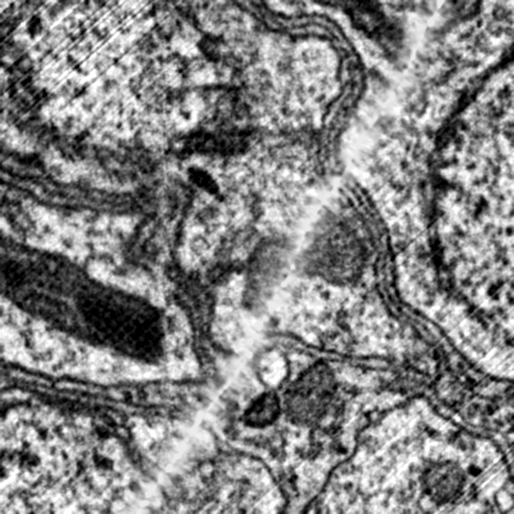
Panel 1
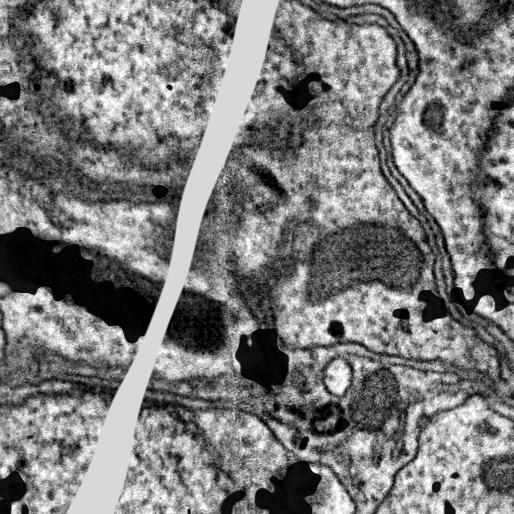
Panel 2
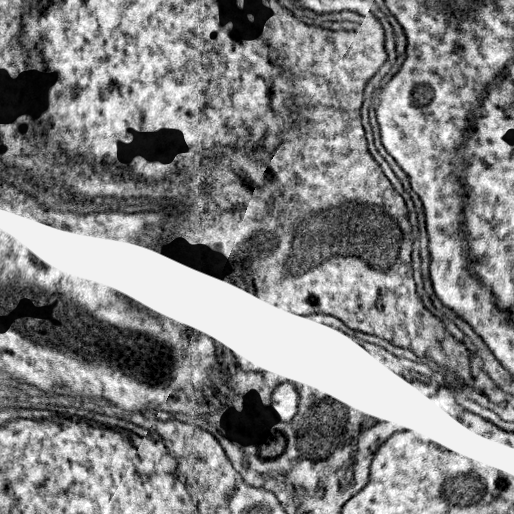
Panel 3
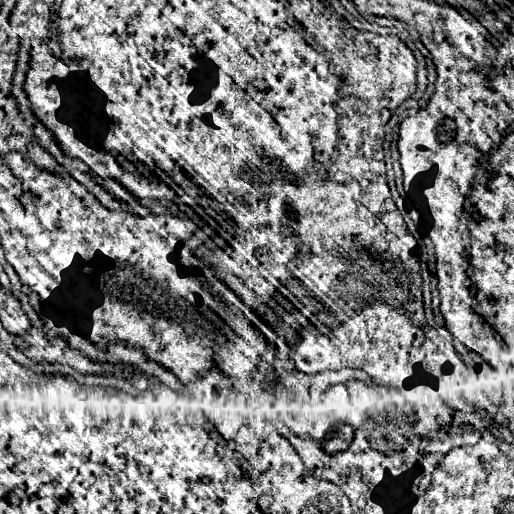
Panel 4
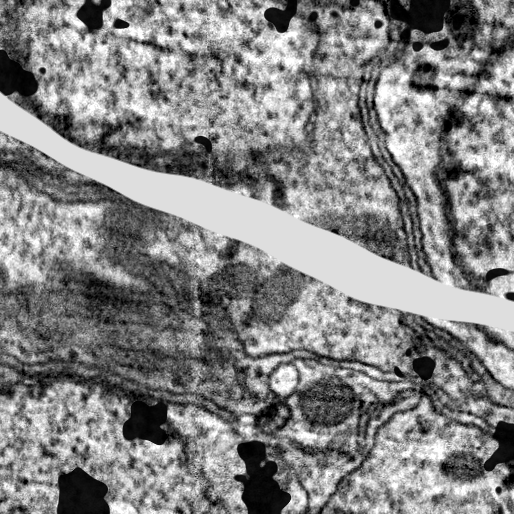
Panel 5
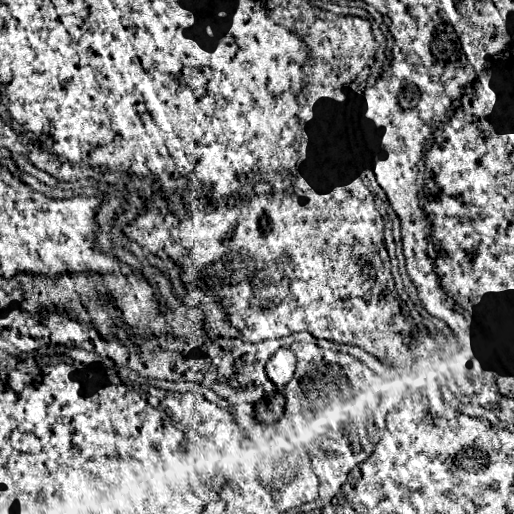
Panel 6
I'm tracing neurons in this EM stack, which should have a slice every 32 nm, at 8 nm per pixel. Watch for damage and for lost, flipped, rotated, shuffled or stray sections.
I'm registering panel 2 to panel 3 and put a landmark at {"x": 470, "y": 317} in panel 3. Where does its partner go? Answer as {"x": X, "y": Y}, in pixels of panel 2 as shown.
{"x": 501, "y": 322}

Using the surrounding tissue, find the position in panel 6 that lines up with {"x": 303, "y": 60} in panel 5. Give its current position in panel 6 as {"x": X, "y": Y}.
{"x": 289, "y": 77}

